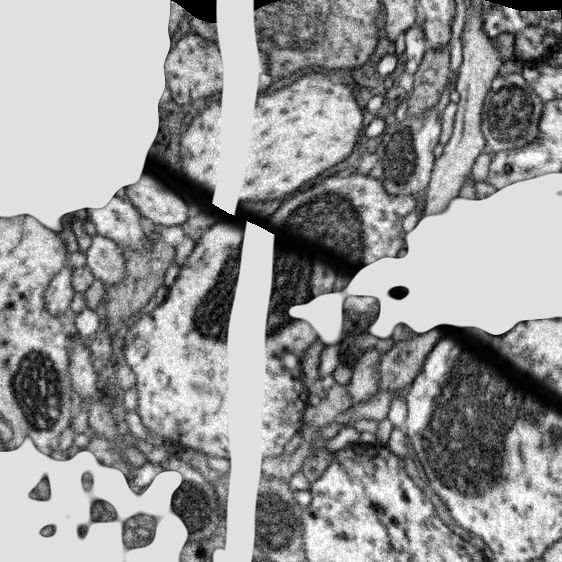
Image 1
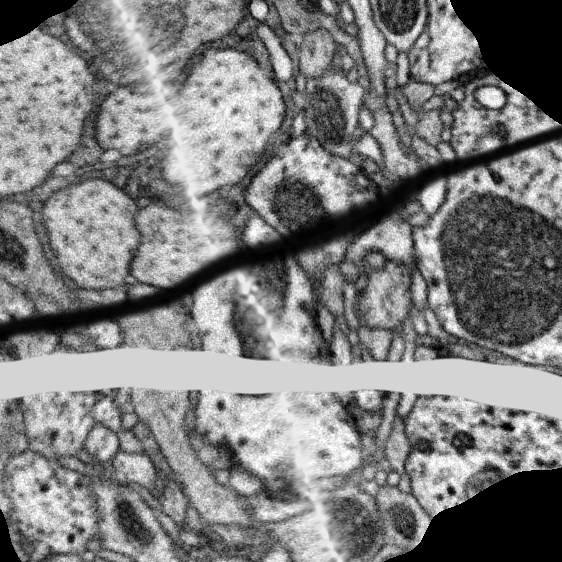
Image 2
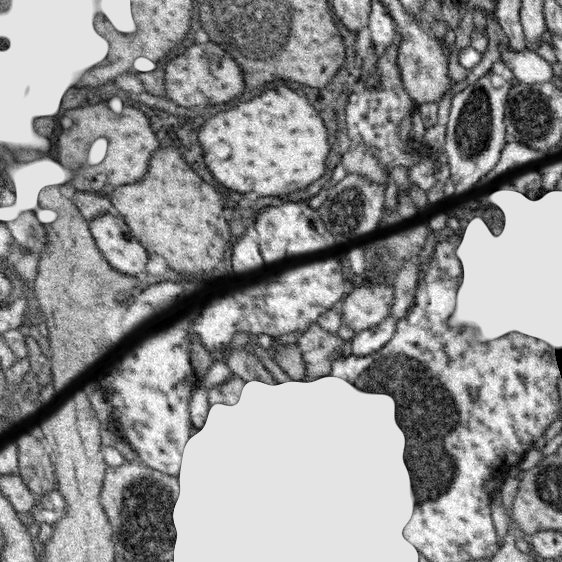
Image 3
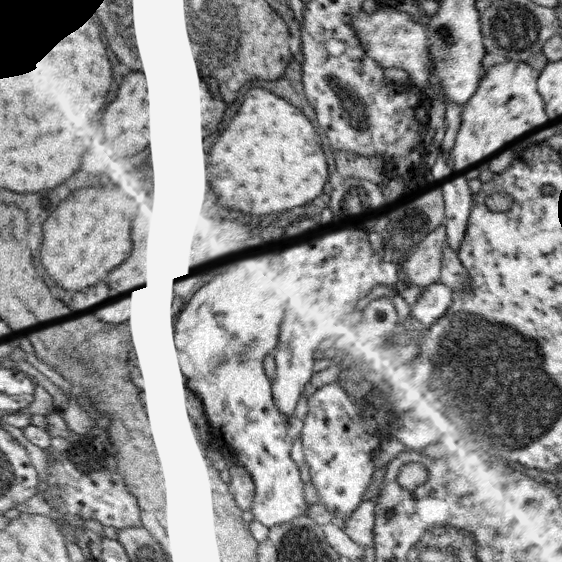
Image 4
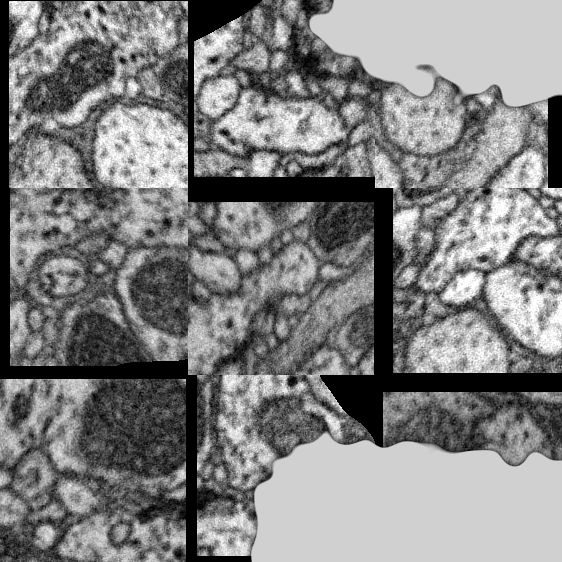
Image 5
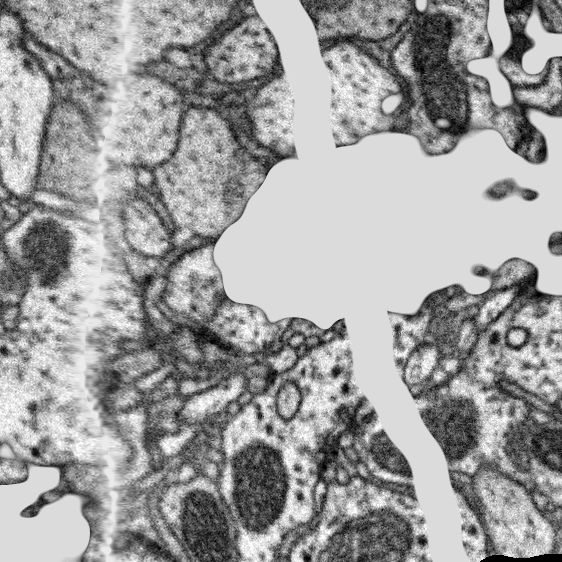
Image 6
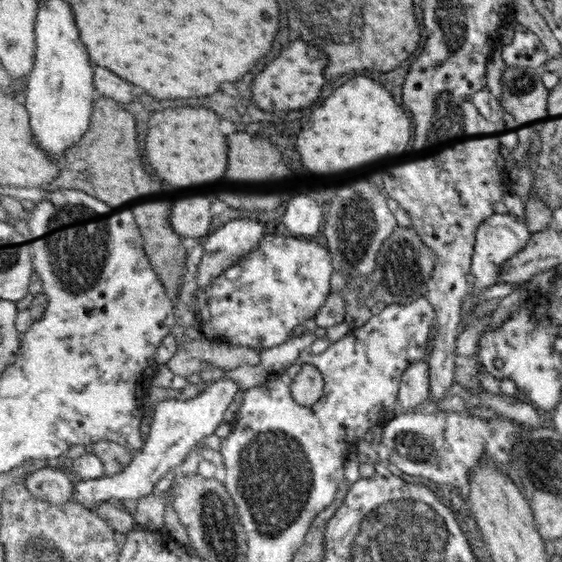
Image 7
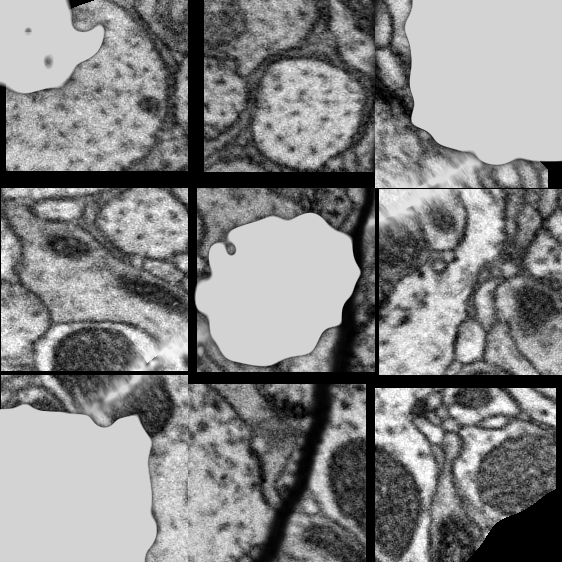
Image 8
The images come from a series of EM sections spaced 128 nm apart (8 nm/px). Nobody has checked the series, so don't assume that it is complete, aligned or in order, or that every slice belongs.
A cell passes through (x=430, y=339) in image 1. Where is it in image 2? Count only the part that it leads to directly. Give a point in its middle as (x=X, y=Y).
(x=390, y=297)

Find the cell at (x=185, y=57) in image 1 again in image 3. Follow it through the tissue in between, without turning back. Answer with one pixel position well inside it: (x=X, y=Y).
(x=209, y=71)

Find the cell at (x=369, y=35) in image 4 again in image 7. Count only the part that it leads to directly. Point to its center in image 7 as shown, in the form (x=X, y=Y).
(x=523, y=94)

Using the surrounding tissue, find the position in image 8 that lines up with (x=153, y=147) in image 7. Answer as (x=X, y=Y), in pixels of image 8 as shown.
(x=105, y=244)

